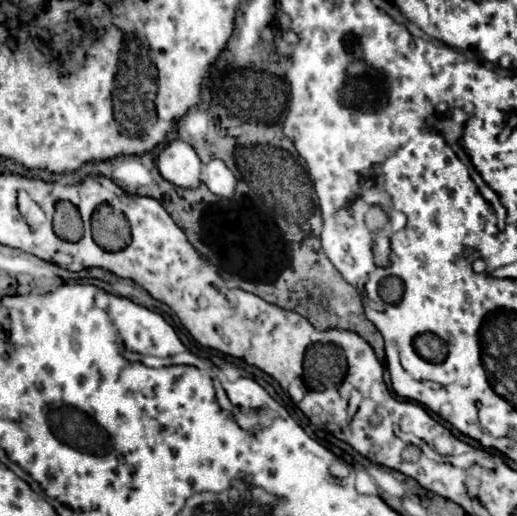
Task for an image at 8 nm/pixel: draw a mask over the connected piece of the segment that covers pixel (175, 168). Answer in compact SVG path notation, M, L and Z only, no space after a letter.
M173 140L163 150L157 166L161 176L179 188L197 188L201 184L201 160L183 140Z

